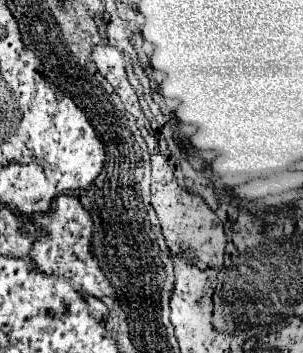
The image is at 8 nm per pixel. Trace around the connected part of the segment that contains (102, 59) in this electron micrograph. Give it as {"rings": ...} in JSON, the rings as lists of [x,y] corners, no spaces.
{"rings":[[[98,46],[92,52],[92,58],[100,70],[100,74],[108,80],[108,82],[120,82],[126,84],[126,98],[134,98],[134,102],[138,102],[136,90],[132,88],[132,84],[126,78],[126,70],[124,70],[124,54],[118,48],[108,48],[108,46]]]}

